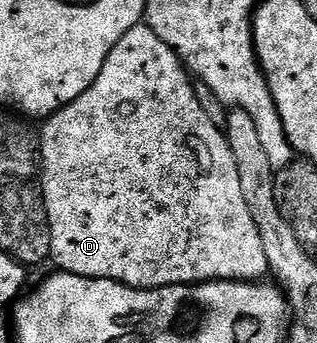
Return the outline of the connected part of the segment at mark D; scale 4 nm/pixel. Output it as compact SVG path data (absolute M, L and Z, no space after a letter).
M143 23L132 27L116 47L104 59L104 67L100 67L100 75L96 75L96 83L84 91L72 103L68 103L63 109L57 109L45 118L42 129L42 141L40 137L40 192L42 194L42 204L46 207L46 223L50 228L50 256L51 262L55 261L57 268L63 273L71 273L80 277L89 277L90 279L108 279L109 281L119 281L122 285L127 285L133 289L159 289L160 287L172 287L173 285L197 285L204 281L248 281L258 283L267 276L268 273L268 255L264 255L264 243L260 243L260 231L256 231L256 223L248 211L248 203L244 203L244 194L240 192L240 171L236 171L236 159L232 159L230 145L226 142L225 132L221 128L213 125L212 120L202 110L202 101L200 97L194 94L194 89L190 86L192 82L191 74L188 72L182 60L176 53L170 50L168 45L155 35L150 26Z

